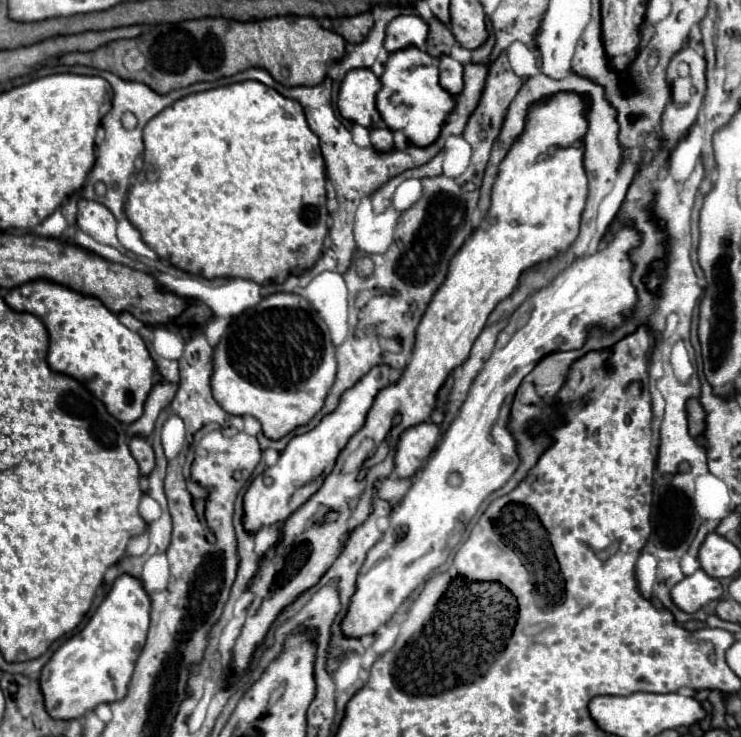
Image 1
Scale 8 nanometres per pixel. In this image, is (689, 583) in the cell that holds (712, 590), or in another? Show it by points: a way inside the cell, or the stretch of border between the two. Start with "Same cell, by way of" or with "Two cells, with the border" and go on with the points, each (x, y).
Same cell, by way of (702, 587)

